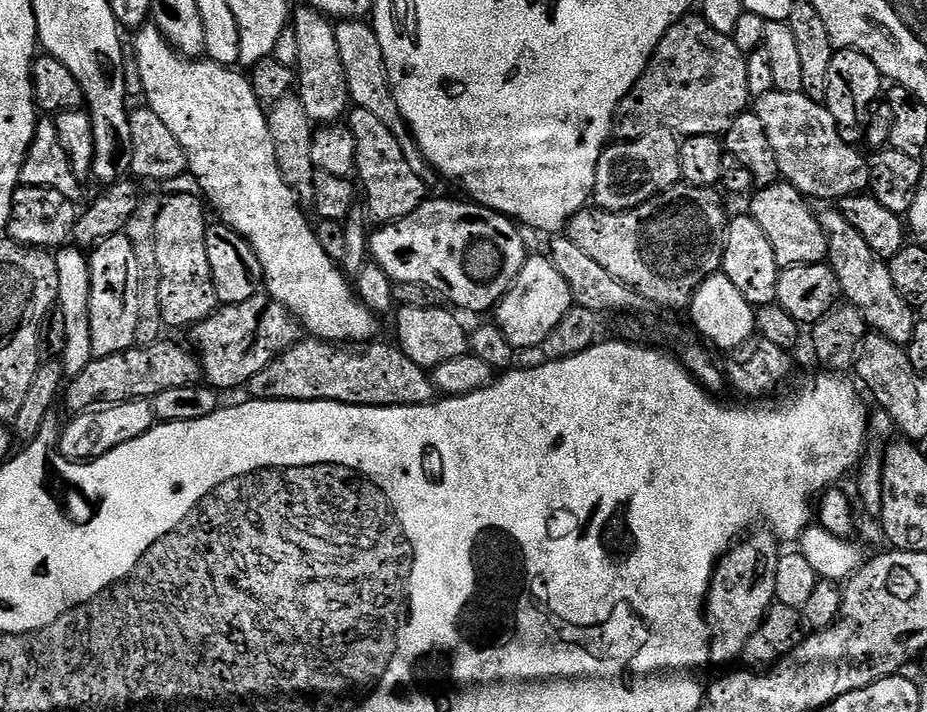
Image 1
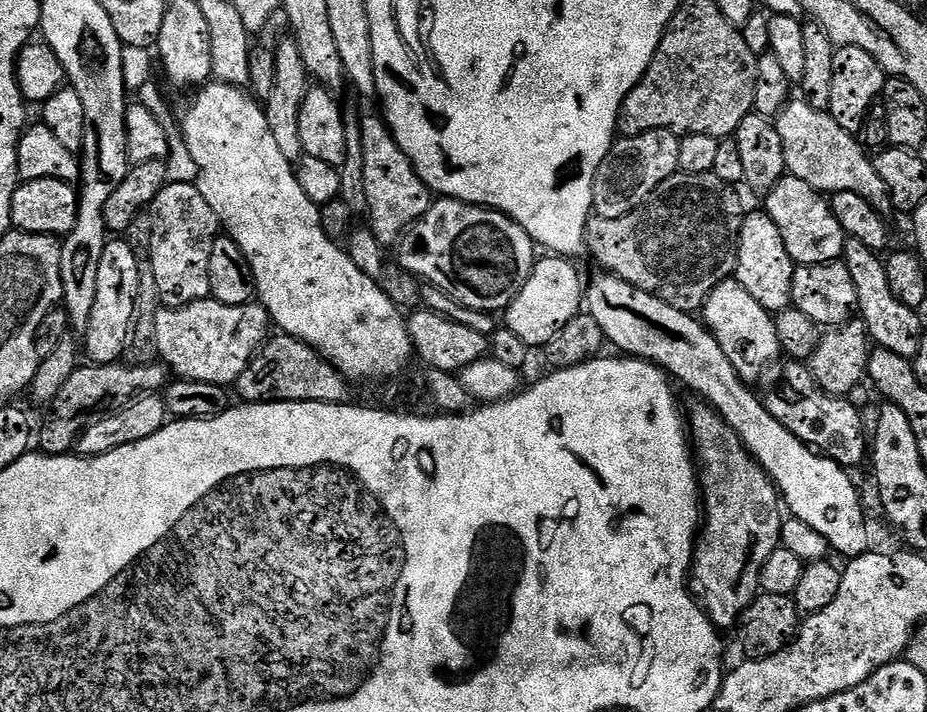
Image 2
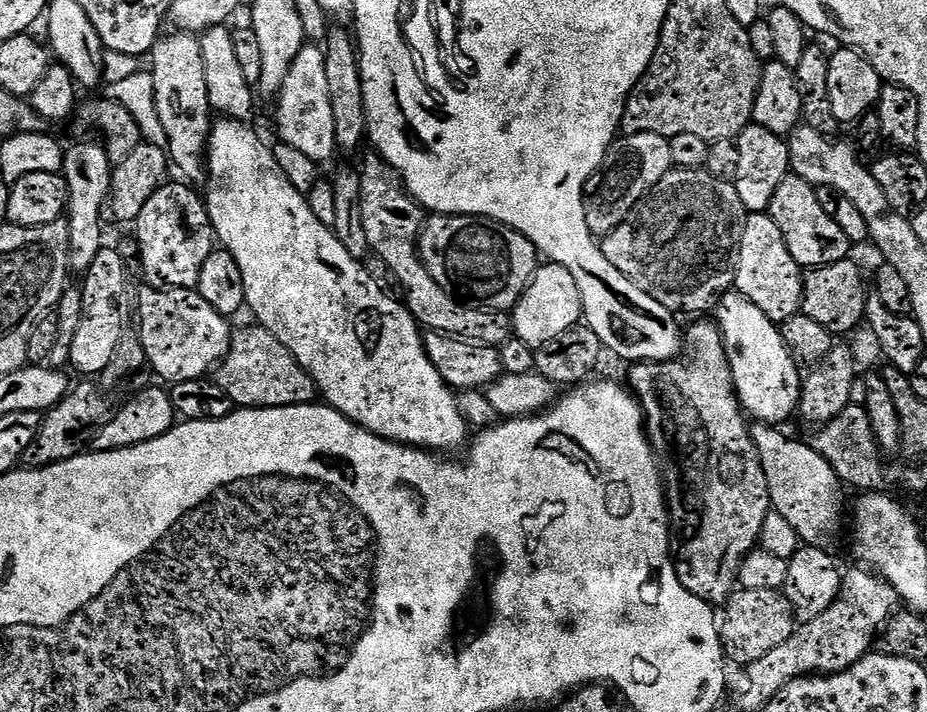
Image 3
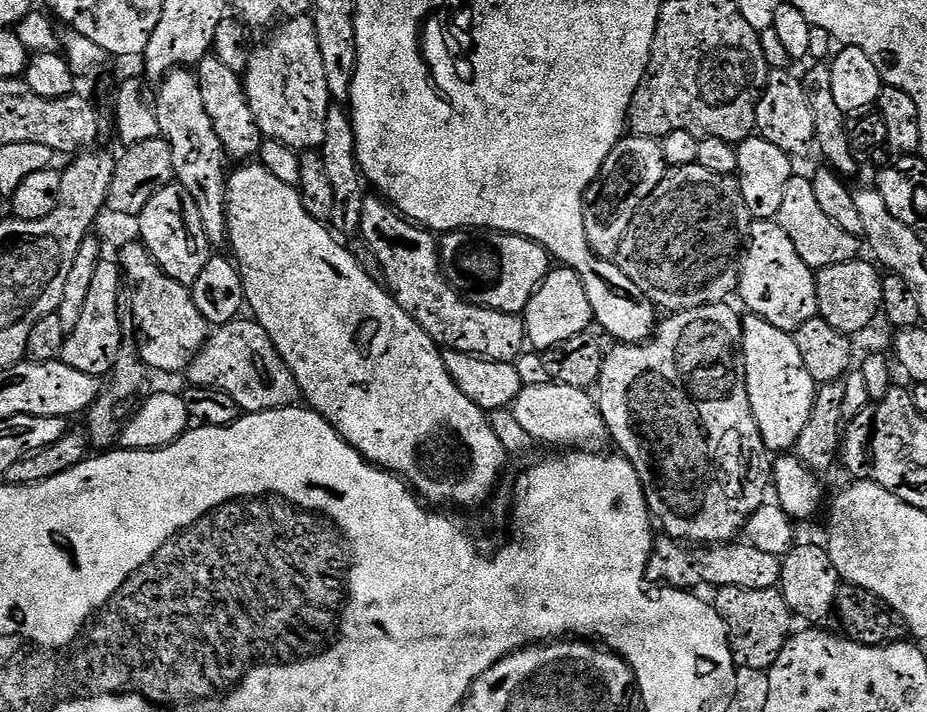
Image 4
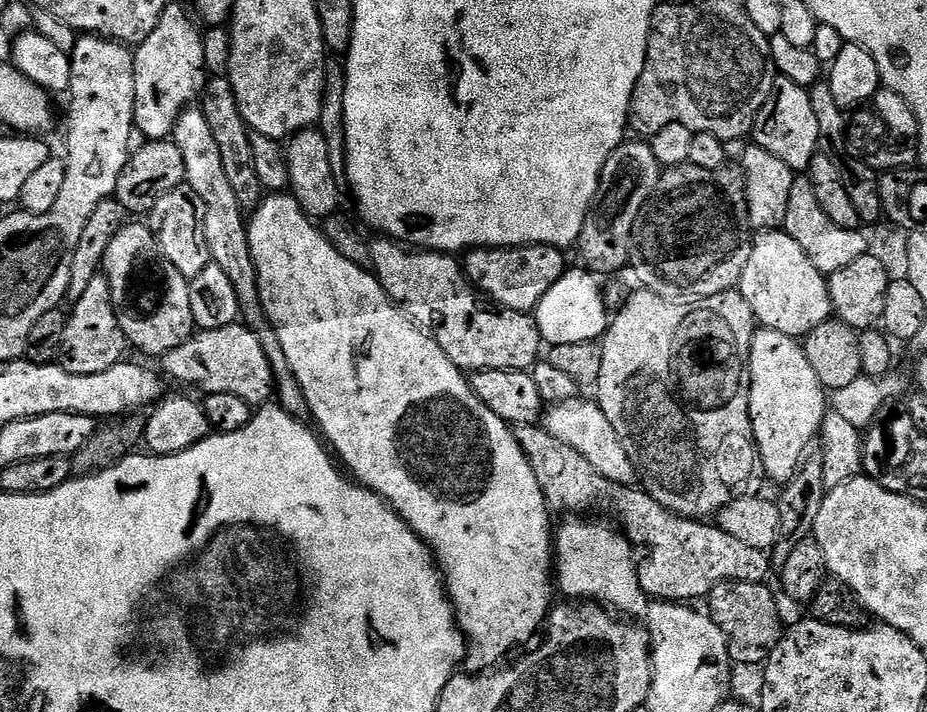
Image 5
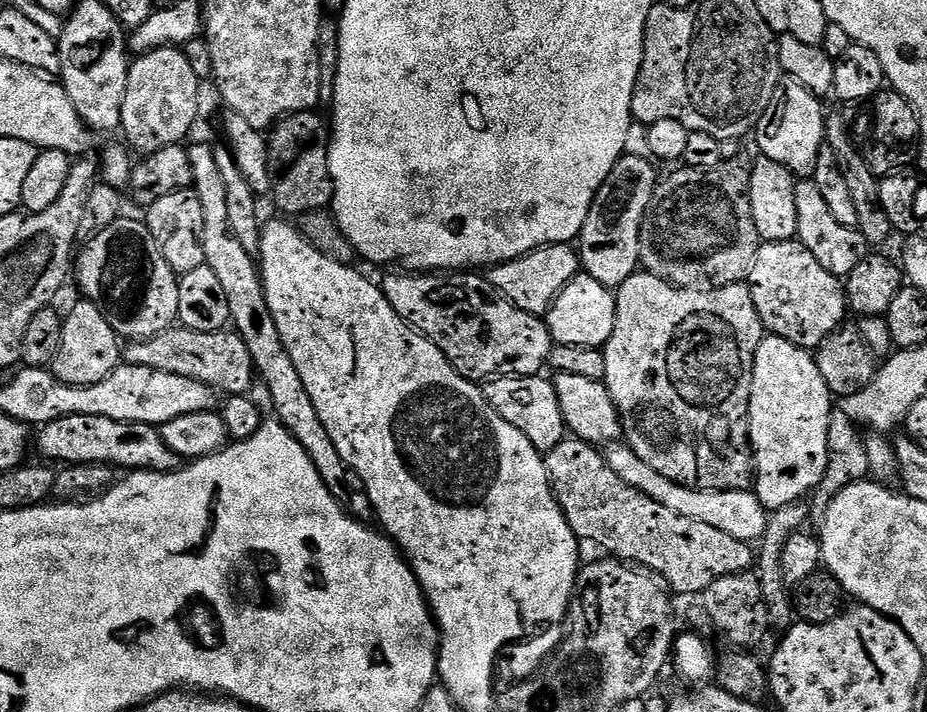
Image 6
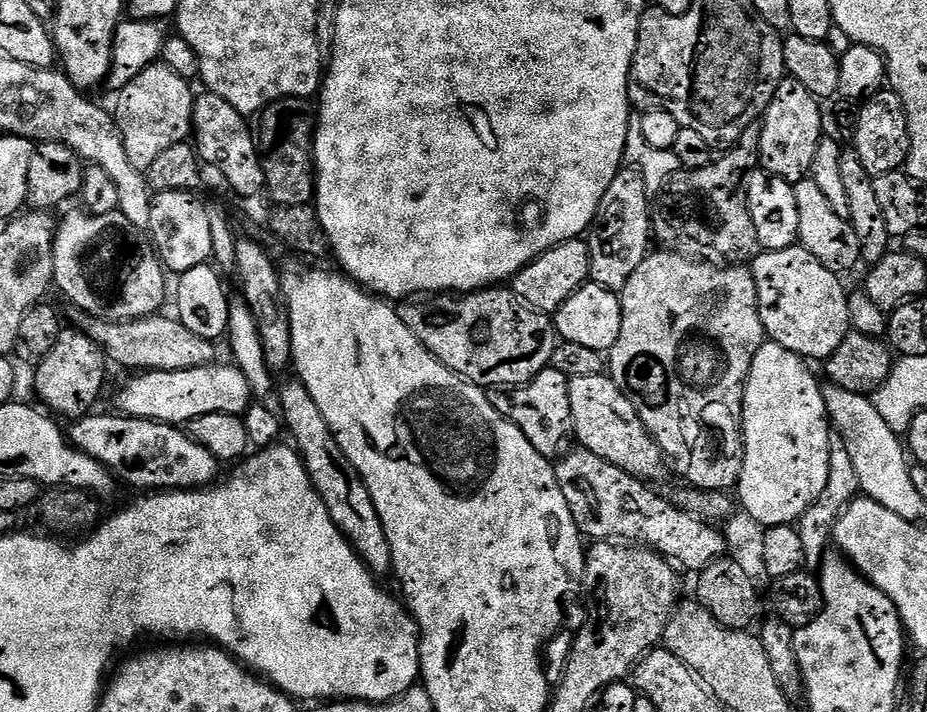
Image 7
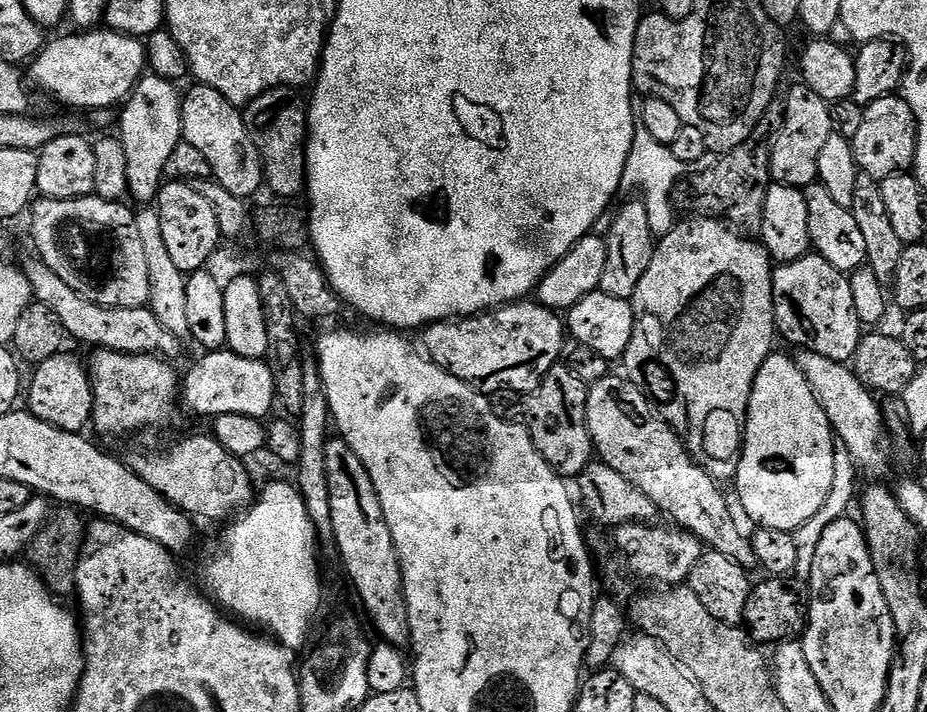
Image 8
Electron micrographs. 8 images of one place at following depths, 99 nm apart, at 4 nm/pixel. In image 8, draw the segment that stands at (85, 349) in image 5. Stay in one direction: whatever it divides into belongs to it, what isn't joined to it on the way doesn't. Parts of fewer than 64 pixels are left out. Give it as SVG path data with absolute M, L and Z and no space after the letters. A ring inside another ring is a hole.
M71 350L54 354L54 358L46 358L35 365L32 381L26 384L27 411L33 412L44 422L58 426L67 432L85 431L84 427L92 424L94 410L94 394L92 393L92 378L88 375L87 363L79 360Z

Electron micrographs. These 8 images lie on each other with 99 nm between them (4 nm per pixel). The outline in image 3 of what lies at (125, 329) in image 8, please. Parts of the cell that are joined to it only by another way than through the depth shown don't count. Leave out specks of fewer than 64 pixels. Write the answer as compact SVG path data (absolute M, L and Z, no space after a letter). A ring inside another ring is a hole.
M259 326L244 328L235 333L228 353L214 372L214 382L226 390L233 405L250 408L281 408L295 404L310 404L317 399L316 383L308 371L290 354L274 334Z

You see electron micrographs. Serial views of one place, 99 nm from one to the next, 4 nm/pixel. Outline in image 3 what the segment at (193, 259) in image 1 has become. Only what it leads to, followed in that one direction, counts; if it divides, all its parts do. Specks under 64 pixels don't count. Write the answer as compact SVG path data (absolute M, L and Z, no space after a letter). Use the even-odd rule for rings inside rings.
M165 182L158 191L142 206L142 214L134 221L136 228L136 240L140 243L140 264L144 272L152 280L157 280L157 285L168 288L195 289L200 283L202 266L206 266L206 258L214 250L214 233L212 231L212 220L208 216L207 203L195 192L195 187L187 183L172 184Z

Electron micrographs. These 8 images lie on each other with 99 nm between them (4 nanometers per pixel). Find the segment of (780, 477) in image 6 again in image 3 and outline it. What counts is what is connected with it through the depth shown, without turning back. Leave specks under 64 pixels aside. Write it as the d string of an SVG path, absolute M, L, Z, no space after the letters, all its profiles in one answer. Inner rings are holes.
M725 292L718 301L718 308L721 311L718 327L728 353L728 364L732 367L732 383L743 411L753 421L769 426L783 425L783 420L797 415L802 385L801 369L786 346L783 331L741 292Z

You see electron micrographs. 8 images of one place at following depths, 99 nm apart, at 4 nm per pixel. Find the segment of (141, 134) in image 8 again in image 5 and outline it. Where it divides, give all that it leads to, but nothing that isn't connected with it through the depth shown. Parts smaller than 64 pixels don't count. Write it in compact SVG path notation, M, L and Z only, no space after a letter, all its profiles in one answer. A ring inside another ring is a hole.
M176 2L169 3L156 29L142 43L135 45L132 57L134 70L134 118L132 122L135 131L139 135L141 132L145 141L169 139L176 125L176 119L197 99L198 93L206 83L202 58L204 38L190 12L189 16L182 5Z

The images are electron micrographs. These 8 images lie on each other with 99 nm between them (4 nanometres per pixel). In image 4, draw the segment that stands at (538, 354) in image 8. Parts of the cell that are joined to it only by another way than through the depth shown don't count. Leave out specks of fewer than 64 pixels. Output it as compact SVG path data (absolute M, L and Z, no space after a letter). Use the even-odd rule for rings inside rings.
M376 194L366 196L358 236L369 244L381 263L383 283L396 299L396 304L402 306L402 310L406 310L406 314L410 314L410 318L414 318L437 345L507 364L515 362L525 351L523 319L465 300L444 276L437 237L427 228L405 220L387 200Z

